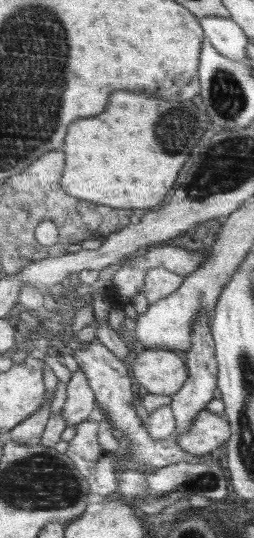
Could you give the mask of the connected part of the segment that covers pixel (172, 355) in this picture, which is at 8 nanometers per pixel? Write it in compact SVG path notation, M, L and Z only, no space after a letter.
M149 349L137 354L131 362L134 379L138 381L137 386L145 387L148 393L162 396L174 396L178 390L185 385L186 378L189 377L189 371L185 364L184 355L180 352L168 349Z

